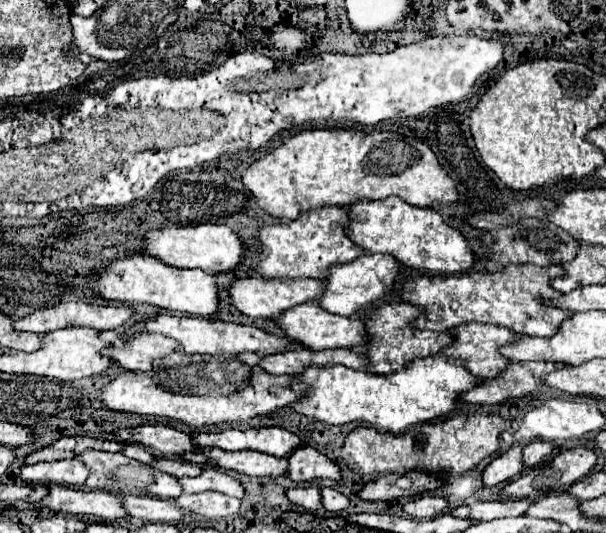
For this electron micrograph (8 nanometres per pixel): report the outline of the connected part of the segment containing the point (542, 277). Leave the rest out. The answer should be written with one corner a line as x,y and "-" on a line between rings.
531,263
523,265
509,265
503,271
489,273
489,271
471,271
463,275
451,277
415,277
407,279
403,285
403,299
425,307
427,315
423,315
417,325
421,329
433,331
449,331
463,323
491,323
507,327
519,335
555,335
561,323
575,315
573,311
563,311
551,305
561,293
555,291
549,281
555,277
565,275
559,265
551,267
535,267

